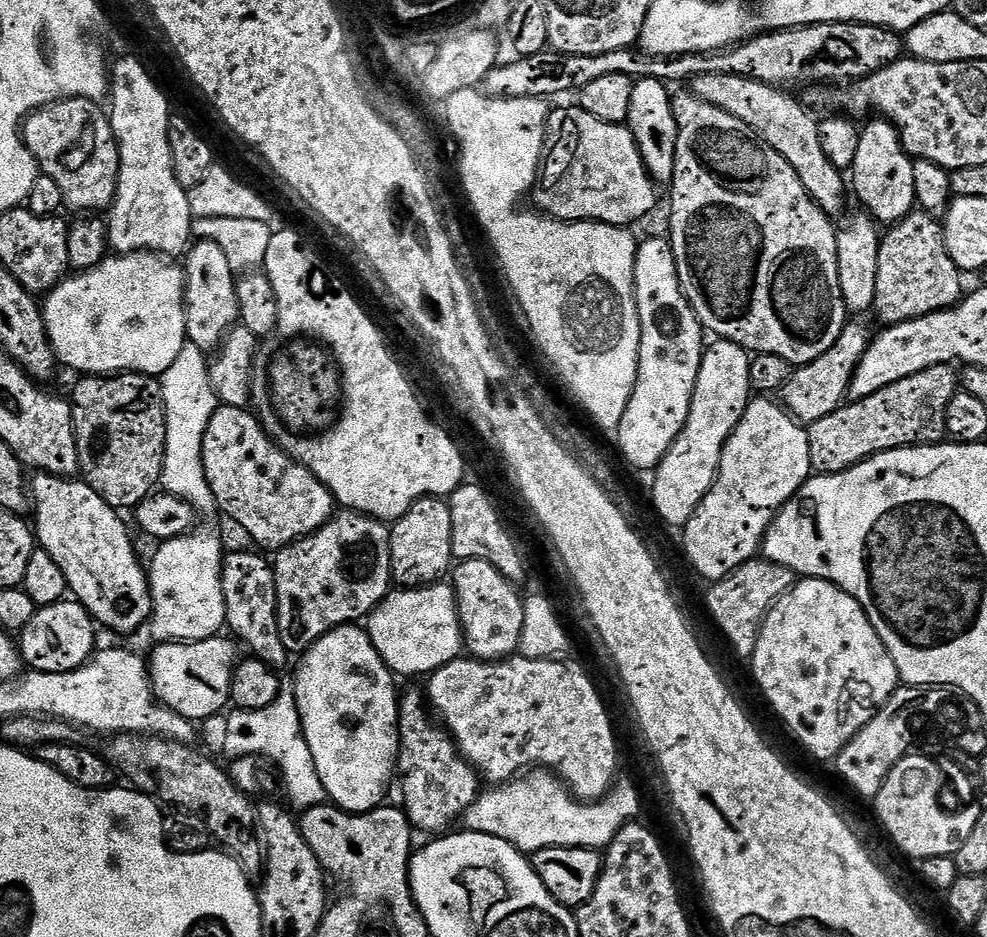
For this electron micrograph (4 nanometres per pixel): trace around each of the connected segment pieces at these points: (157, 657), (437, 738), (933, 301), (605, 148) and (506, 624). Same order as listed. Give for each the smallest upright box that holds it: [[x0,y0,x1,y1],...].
[[150,635,238,722],[396,691,482,833],[872,210,962,325],[530,106,658,226],[450,560,524,660]]

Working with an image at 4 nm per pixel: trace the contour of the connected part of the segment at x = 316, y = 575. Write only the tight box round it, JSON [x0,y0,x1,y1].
[274,510,393,654]

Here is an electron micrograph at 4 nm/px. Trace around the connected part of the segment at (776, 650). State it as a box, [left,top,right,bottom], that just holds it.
[750,578,902,762]

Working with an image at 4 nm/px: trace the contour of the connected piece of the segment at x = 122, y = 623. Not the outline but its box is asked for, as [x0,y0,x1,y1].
[30,474,152,632]

